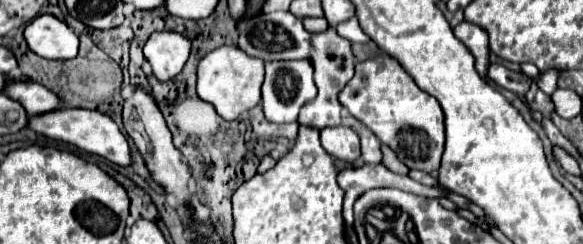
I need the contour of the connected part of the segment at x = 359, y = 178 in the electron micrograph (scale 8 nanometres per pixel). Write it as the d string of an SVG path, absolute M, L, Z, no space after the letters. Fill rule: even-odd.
M364 164L358 168L346 168L338 174L338 184L346 192L344 198L344 222L348 228L354 228L354 202L372 188L398 188L404 192L412 192L426 198L440 198L442 192L438 188L430 188L414 182L408 176L400 176L390 172L382 164Z

